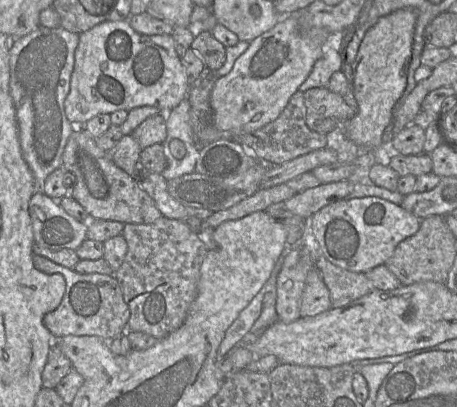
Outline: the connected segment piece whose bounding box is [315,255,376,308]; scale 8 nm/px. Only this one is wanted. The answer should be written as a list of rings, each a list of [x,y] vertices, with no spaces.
[[[323,255],[315,260],[315,267],[329,289],[332,308],[345,306],[376,289],[365,273],[340,268]]]

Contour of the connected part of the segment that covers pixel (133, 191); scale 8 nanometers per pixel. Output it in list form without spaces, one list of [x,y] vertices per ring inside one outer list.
[[[75,126],[62,156],[62,167],[75,176],[71,196],[95,219],[150,224],[163,216],[155,201],[140,187],[138,179],[117,167],[109,153],[101,150],[83,128]]]

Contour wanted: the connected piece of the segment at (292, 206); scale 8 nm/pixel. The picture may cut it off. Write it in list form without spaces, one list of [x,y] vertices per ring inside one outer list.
[[[350,180],[321,183],[315,188],[296,193],[284,201],[288,211],[304,219],[309,219],[324,206],[339,199],[345,199],[354,189]]]

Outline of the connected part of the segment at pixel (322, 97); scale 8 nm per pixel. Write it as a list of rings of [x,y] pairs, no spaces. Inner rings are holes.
[[[315,87],[303,93],[307,126],[318,133],[327,134],[346,123],[355,115],[340,94],[328,87]]]

